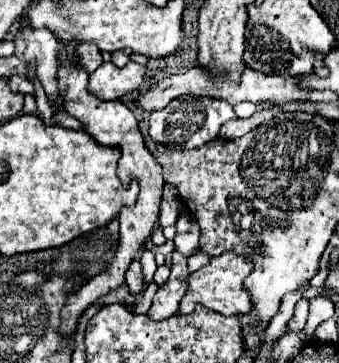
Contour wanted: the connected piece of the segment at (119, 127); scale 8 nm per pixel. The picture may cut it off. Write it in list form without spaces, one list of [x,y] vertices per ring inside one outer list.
[[[58,42],[58,56],[60,56],[60,66],[58,66],[58,90],[62,94],[62,104],[66,108],[66,112],[80,120],[84,124],[84,130],[102,146],[120,146],[122,148],[122,158],[118,162],[118,176],[122,178],[122,182],[126,184],[130,178],[136,178],[140,182],[140,194],[136,200],[134,208],[122,208],[122,212],[118,214],[120,220],[120,242],[118,242],[118,250],[114,250],[114,258],[110,258],[110,262],[104,266],[102,272],[98,272],[96,276],[92,276],[90,280],[86,280],[86,284],[82,284],[76,292],[68,294],[66,304],[60,312],[62,324],[60,324],[60,334],[64,338],[70,338],[76,332],[78,326],[78,318],[82,316],[82,312],[96,300],[106,296],[110,290],[122,286],[124,274],[130,266],[130,262],[134,260],[136,252],[140,250],[140,246],[146,242],[146,238],[152,234],[156,220],[158,220],[158,212],[160,212],[160,200],[162,200],[162,192],[164,192],[164,178],[162,178],[162,168],[156,164],[154,156],[146,150],[144,138],[138,130],[138,122],[134,118],[134,114],[124,106],[124,102],[104,102],[96,96],[90,94],[88,90],[88,72],[82,70],[82,66],[78,64],[78,58],[74,58],[74,50],[78,50],[80,42]]]

